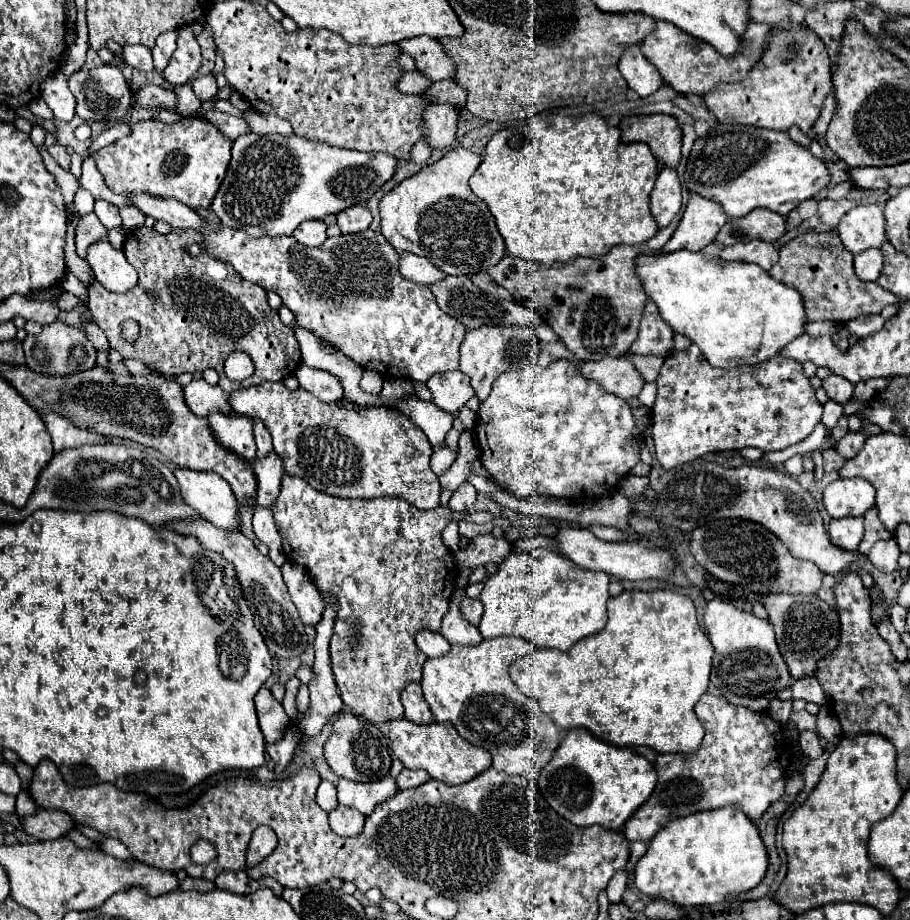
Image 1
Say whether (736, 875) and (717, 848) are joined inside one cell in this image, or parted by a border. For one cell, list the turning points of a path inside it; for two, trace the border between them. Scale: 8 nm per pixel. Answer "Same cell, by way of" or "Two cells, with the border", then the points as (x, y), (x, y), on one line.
Same cell, by way of (727, 859)

